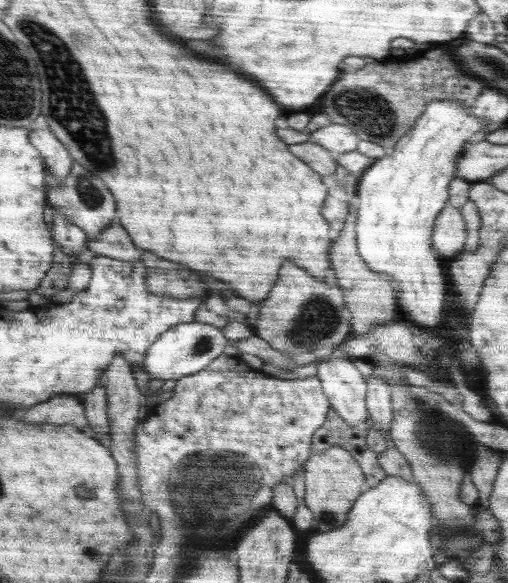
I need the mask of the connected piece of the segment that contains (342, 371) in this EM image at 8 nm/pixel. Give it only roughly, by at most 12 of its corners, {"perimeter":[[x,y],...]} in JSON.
{"perimeter":[[349,358],[318,361],[330,406],[366,422],[367,382]]}

